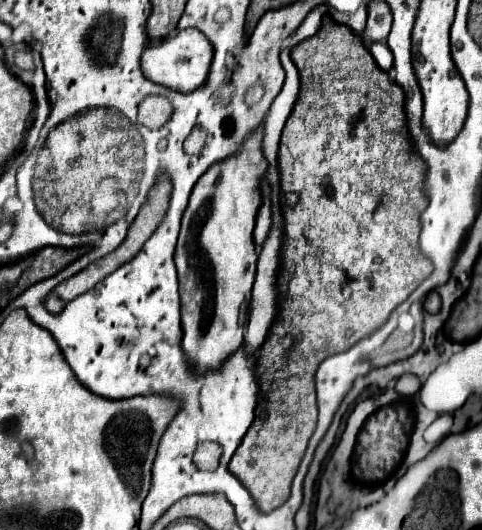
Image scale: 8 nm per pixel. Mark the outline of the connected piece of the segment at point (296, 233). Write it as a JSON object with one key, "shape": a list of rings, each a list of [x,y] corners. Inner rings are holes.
{"shape":[[[331,18],[323,20],[319,34],[299,42],[291,52],[291,58],[301,72],[303,88],[283,128],[279,148],[281,206],[285,216],[279,314],[259,350],[257,374],[261,392],[255,420],[229,464],[229,470],[255,496],[257,506],[263,512],[271,512],[287,502],[287,490],[291,492],[293,476],[297,474],[307,442],[315,432],[317,366],[327,356],[349,350],[353,344],[369,336],[371,330],[377,330],[433,270],[431,260],[423,258],[423,252],[419,250],[419,216],[427,208],[427,194],[423,188],[427,168],[407,138],[407,116],[403,110],[405,94],[401,86],[375,66],[375,60],[359,34]],[[349,118],[355,122],[349,124]]]}

